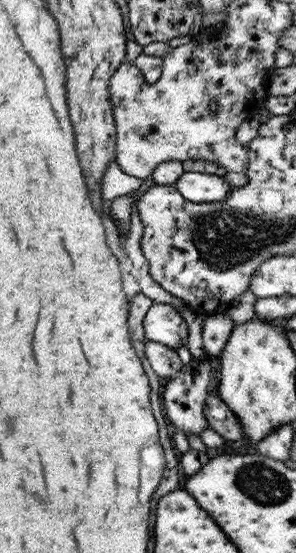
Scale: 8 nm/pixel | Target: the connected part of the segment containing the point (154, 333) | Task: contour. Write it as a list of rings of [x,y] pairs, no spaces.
[[[152,303],[142,320],[148,341],[164,344],[176,351],[188,340],[188,328],[182,316],[169,303]]]

